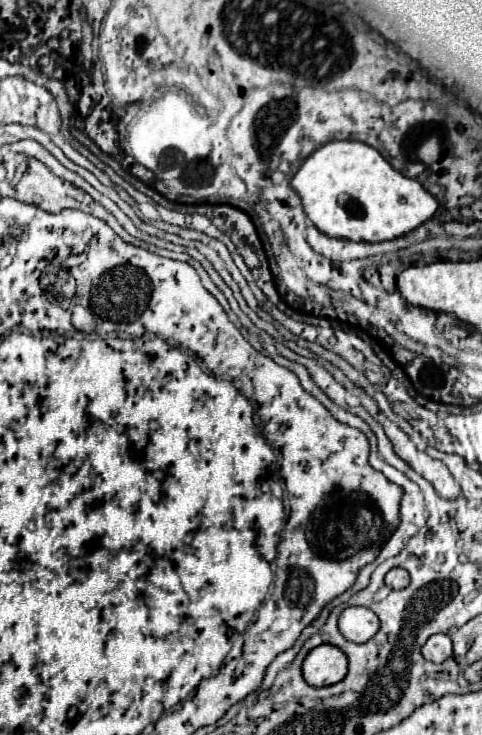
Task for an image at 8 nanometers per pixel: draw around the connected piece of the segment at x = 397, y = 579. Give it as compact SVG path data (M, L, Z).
M395 567L385 575L385 585L391 589L403 589L403 587L407 587L409 581L411 581L409 571L405 571L401 567Z

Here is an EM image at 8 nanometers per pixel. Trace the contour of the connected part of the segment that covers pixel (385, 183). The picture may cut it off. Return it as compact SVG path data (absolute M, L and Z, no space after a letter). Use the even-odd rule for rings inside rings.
M331 141L319 147L301 165L301 169L291 181L291 187L301 197L307 217L321 233L349 241L379 243L399 239L409 231L413 231L415 227L419 227L421 223L429 221L439 207L437 199L431 193L427 193L417 179L409 179L399 171L395 171L375 147L361 141Z

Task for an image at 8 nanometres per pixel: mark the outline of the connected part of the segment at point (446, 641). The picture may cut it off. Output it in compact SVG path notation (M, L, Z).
M445 633L431 635L431 637L427 639L427 643L423 645L423 657L425 657L427 661L443 663L443 661L447 661L451 655L453 655L451 639L449 639Z

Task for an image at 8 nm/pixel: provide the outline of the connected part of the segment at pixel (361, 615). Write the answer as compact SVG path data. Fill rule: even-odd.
M347 607L339 617L339 631L353 643L365 643L379 631L379 617L367 607Z

